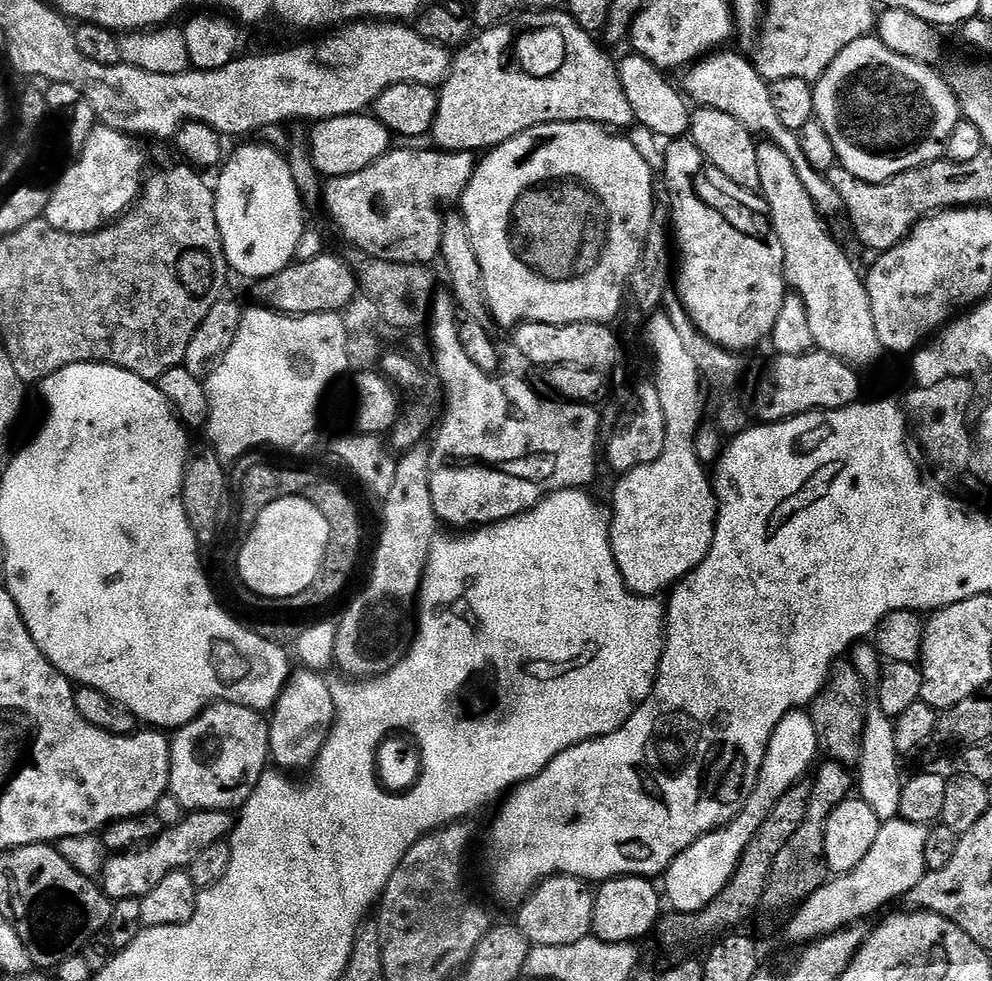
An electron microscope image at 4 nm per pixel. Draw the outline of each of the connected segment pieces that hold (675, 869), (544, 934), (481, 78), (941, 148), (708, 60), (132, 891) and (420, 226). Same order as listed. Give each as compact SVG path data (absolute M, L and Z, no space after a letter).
M811 711L788 712L786 718L782 718L782 722L774 726L756 784L752 787L751 794L744 799L739 814L729 824L708 833L698 842L691 844L685 852L678 854L678 858L674 858L667 872L663 873L662 892L667 903L668 900L672 903L673 913L701 912L706 905L714 902L714 898L718 898L718 894L722 894L722 890L736 873L736 867L746 846L750 846L754 834L758 834L758 826L762 826L762 822L770 818L770 810L778 806L778 798L782 798L786 790L801 783L809 775L810 769L817 763L816 755L821 755L821 752L820 739L812 721Z
M553 878L541 880L535 892L519 905L520 912L514 917L514 923L529 945L570 946L582 942L592 930L593 893L588 893L589 885L582 880L571 878Z
M549 11L546 19L548 28L536 28L533 32L522 33L520 37L516 37L516 31L520 28L519 19L516 18L483 29L476 34L480 36L473 35L452 56L452 67L438 88L440 101L430 133L430 140L436 143L433 145L437 149L448 154L480 154L534 126L550 122L590 122L612 130L624 130L620 128L636 124L634 110L622 90L617 61L612 61L603 52L605 49L592 41L595 40L593 33L582 30L567 11Z
M865 38L854 42L850 46L846 46L846 50L842 50L842 54L838 54L838 58L834 58L834 62L830 62L828 69L822 74L822 78L815 81L814 84L814 110L816 111L814 120L823 128L826 135L829 136L833 149L836 152L836 159L840 164L844 163L844 168L849 177L864 180L868 184L884 184L888 180L894 179L898 174L909 172L915 168L923 168L925 164L934 164L937 160L943 160L946 156L948 147L948 139L957 124L961 123L960 103L957 102L956 96L953 94L949 81L944 80L935 71L935 67L928 66L924 71L924 92L920 89L920 84L916 80L911 80L904 72L895 72L890 65L884 61L885 53L882 51L882 45L879 39Z
M717 50L702 60L696 61L683 73L684 84L682 92L693 105L702 108L713 108L722 114L728 114L730 118L737 120L747 132L763 138L765 141L777 144L794 162L810 198L816 203L816 208L821 214L841 211L839 191L832 188L823 180L821 173L815 170L804 156L804 148L801 137L797 133L786 130L774 114L773 103L770 102L769 81L761 79L756 72L755 65L746 57L739 56L736 52L724 52L728 50Z
M189 812L173 828L165 828L154 842L139 850L112 854L104 861L104 871L98 877L103 895L115 902L118 900L140 900L168 874L185 871L198 858L198 854L209 846L227 841L234 827L234 816L230 812Z
M393 147L382 158L375 160L370 166L366 166L366 170L358 170L358 174L350 174L349 176L334 176L327 181L328 184L324 188L324 204L328 207L328 216L334 223L340 227L340 232L352 244L361 244L364 248L377 248L377 253L383 254L389 260L398 260L402 264L419 264L421 266L431 265L433 261L439 257L440 245L436 243L440 239L440 230L442 227L442 212L436 209L436 203L444 196L444 176L440 173L440 168L444 168L448 164L449 157L443 151L431 150L432 152L411 152L408 148Z

